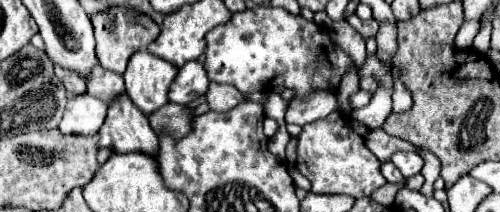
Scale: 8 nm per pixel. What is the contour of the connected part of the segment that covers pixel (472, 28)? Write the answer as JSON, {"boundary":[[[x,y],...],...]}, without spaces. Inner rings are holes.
{"boundary":[[[479,20],[464,21],[455,37],[456,47],[460,50],[472,48],[473,40],[480,30]]]}

